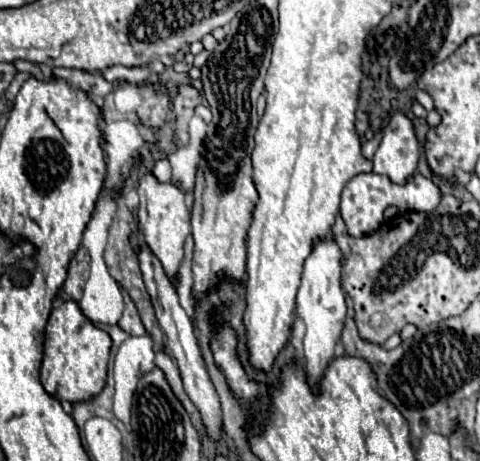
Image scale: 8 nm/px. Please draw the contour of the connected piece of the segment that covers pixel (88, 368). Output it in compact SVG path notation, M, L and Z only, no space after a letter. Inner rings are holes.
M72 300L60 302L48 320L44 332L44 360L40 368L40 380L48 394L58 400L68 402L84 402L96 394L106 384L106 366L110 358L110 336L96 328L80 310L80 306Z

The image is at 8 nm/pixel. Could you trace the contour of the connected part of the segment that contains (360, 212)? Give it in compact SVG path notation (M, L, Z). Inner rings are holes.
M370 172L370 174L358 174L346 184L346 188L342 192L340 212L342 212L342 218L346 222L346 230L350 236L366 236L366 234L372 234L380 228L382 212L388 206L396 206L400 212L406 212L406 210L432 212L440 204L440 200L442 200L440 188L430 178L426 178L422 174L414 174L404 184L394 184L388 178Z

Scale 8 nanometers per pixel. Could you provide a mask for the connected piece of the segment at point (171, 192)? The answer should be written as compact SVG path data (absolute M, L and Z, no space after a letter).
M146 172L138 182L138 196L140 196L140 206L138 206L140 236L158 256L172 284L178 286L176 276L184 258L184 240L190 234L190 212L186 210L184 194L174 184L158 182L158 178L152 172Z

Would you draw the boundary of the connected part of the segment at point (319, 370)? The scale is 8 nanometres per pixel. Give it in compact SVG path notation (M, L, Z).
M332 236L314 240L310 256L304 260L302 284L298 288L298 304L296 304L296 310L306 324L304 360L306 360L306 376L312 388L316 388L328 362L334 358L334 348L342 334L346 318L346 302L340 276L342 276L342 250L338 248L336 240Z

